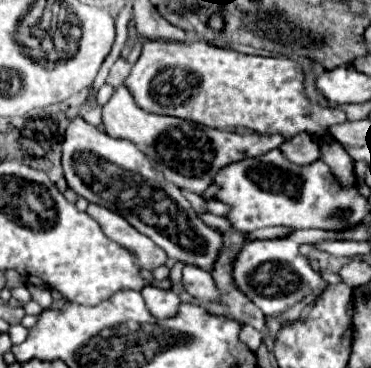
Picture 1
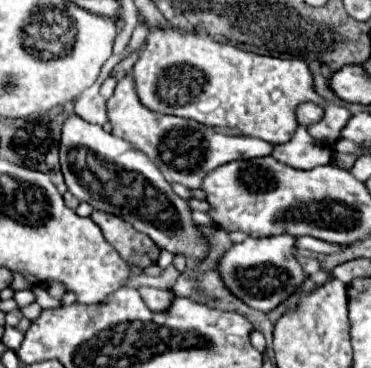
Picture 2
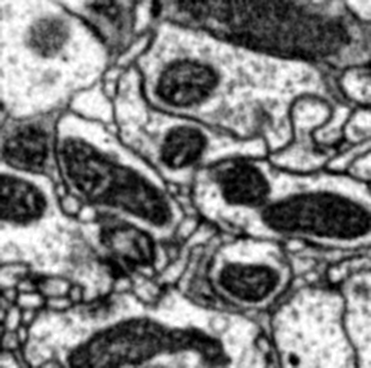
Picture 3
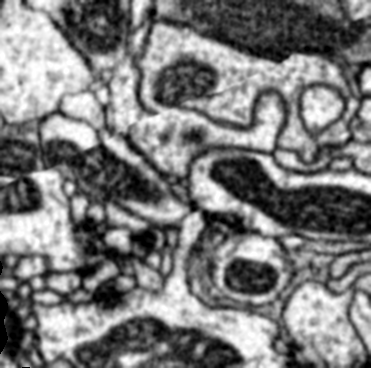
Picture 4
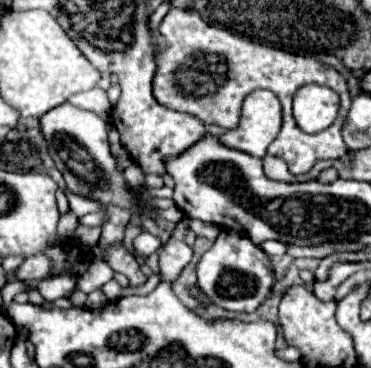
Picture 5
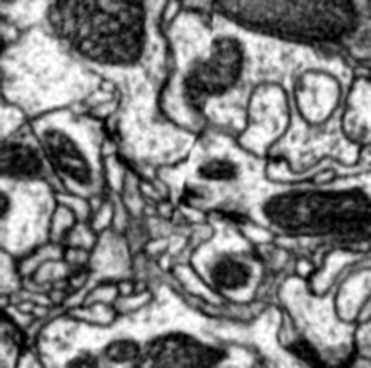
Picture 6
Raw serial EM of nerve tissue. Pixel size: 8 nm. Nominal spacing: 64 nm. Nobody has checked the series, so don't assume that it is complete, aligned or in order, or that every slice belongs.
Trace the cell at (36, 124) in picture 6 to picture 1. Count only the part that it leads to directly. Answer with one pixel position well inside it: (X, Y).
(111, 172)

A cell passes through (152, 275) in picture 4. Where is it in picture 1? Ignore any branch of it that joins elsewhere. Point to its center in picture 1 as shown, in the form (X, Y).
(164, 304)

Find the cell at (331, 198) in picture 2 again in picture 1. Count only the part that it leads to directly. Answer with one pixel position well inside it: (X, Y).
(267, 191)

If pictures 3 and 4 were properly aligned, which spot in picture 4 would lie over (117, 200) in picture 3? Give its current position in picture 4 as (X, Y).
(126, 195)

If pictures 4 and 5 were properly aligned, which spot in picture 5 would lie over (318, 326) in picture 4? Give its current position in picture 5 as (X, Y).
(309, 331)

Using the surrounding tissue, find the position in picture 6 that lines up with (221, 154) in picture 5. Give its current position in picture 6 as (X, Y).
(228, 155)

